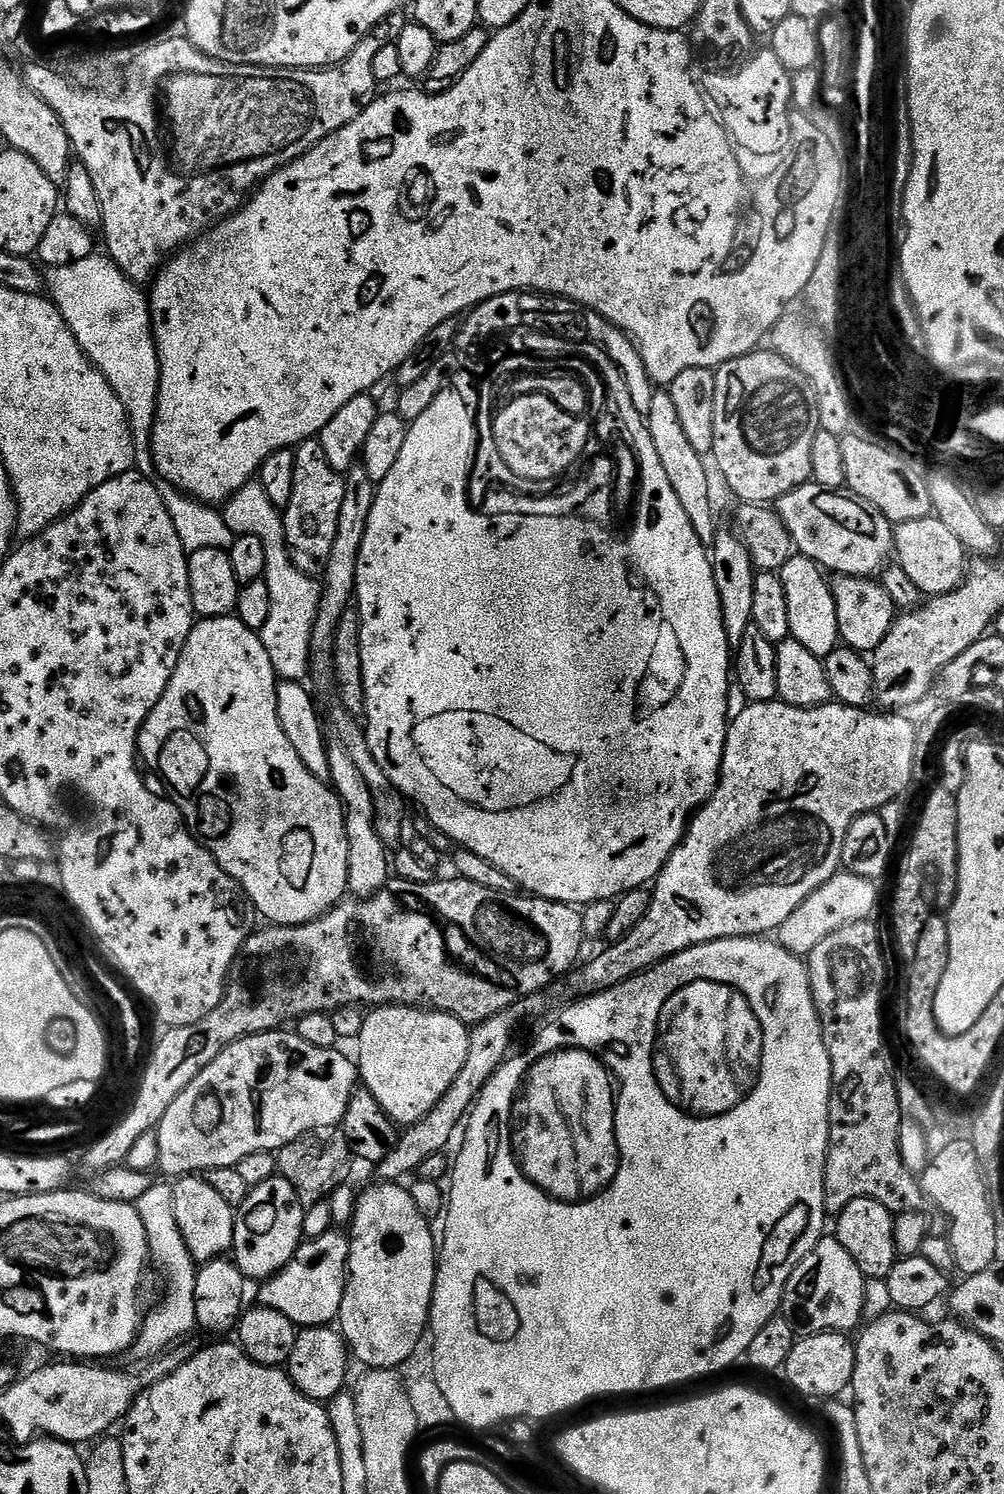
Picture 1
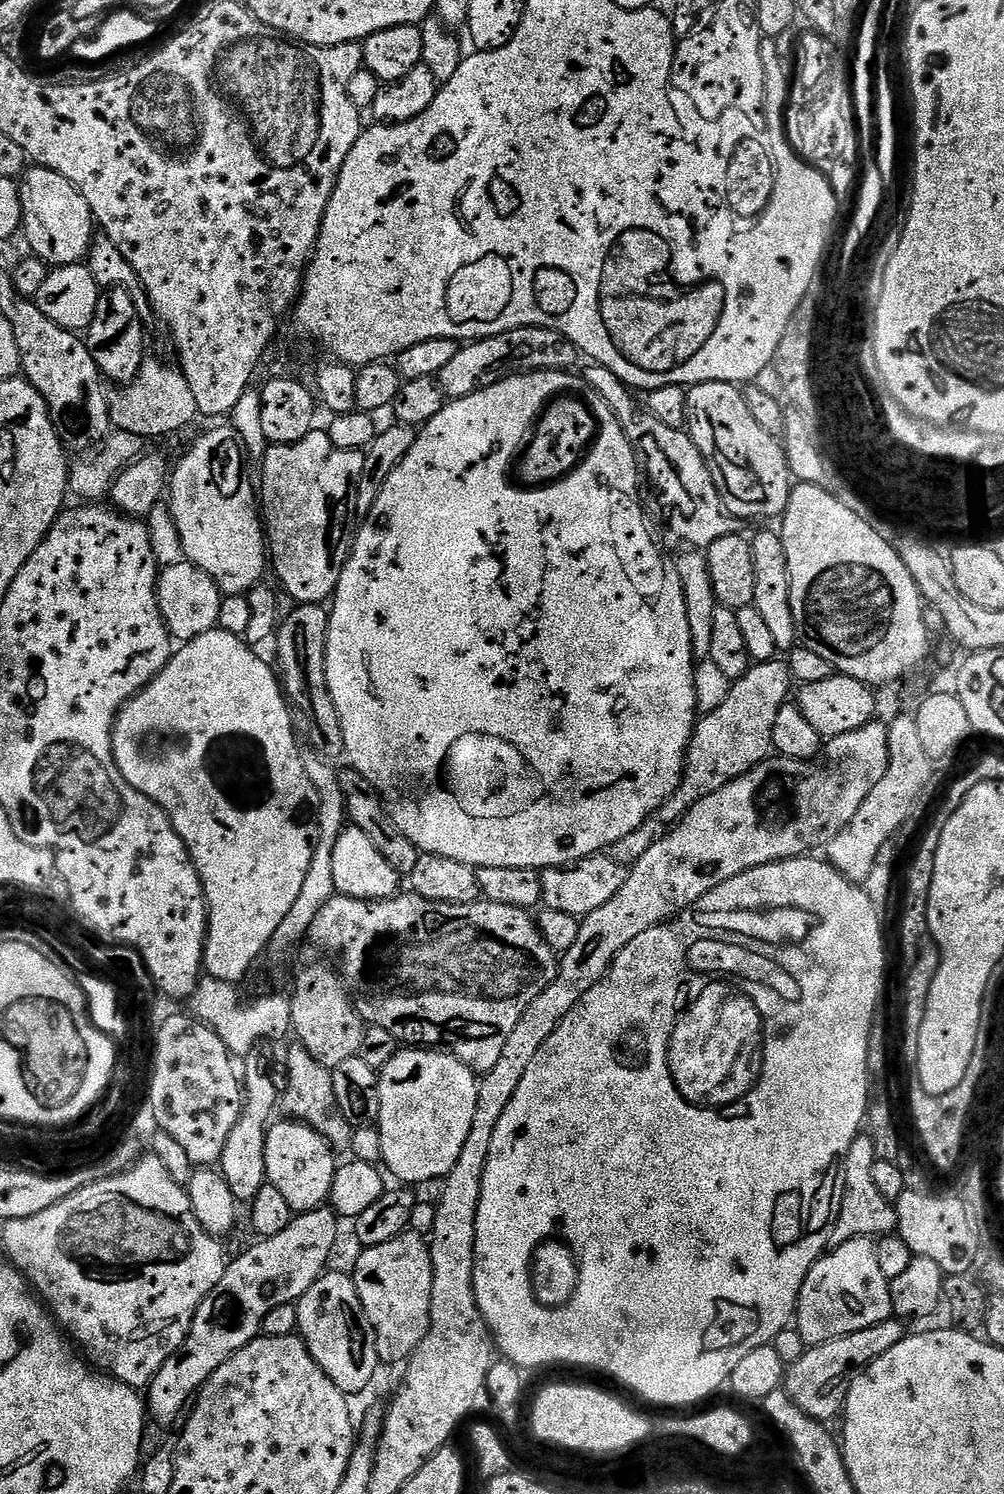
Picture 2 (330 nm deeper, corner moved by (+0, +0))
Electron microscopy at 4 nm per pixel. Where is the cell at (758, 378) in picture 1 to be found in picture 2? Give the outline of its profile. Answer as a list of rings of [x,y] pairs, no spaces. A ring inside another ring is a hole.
[[[707,380],[704,384],[693,384],[688,388],[688,406],[686,431],[709,468],[718,474],[716,485],[730,514],[740,517],[744,522],[756,520],[759,516],[783,517],[794,487],[792,469],[788,467],[788,453],[777,437],[758,426],[754,414],[750,414],[750,406],[743,391],[725,380]]]

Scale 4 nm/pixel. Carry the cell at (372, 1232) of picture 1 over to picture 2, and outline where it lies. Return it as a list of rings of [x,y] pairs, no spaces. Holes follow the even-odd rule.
[[[409,1230],[398,1238],[390,1238],[390,1242],[382,1242],[382,1246],[364,1248],[361,1253],[351,1278],[376,1335],[378,1358],[384,1366],[403,1365],[418,1350],[430,1326],[432,1254],[429,1241]]]

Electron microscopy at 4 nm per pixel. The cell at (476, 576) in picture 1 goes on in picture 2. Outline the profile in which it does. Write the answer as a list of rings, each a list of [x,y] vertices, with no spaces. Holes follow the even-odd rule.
[[[524,372],[521,376],[508,376],[502,382],[494,382],[494,386],[486,386],[466,398],[448,400],[430,422],[426,422],[416,433],[414,446],[410,446],[410,454],[402,458],[402,462],[386,478],[382,490],[371,501],[368,517],[360,528],[360,533],[355,533],[351,541],[352,552],[344,561],[344,569],[338,578],[336,595],[330,601],[328,613],[328,637],[326,638],[326,682],[330,686],[330,694],[334,698],[334,706],[338,710],[338,718],[342,722],[342,738],[344,739],[344,751],[347,763],[366,782],[370,782],[376,788],[388,810],[388,817],[414,842],[414,846],[424,854],[438,854],[442,858],[454,858],[454,862],[462,862],[478,869],[482,866],[518,866],[519,868],[534,868],[543,870],[546,868],[560,868],[563,864],[572,864],[575,860],[585,860],[588,856],[594,856],[611,849],[612,844],[626,838],[628,834],[638,830],[642,822],[653,819],[659,813],[663,804],[679,788],[680,780],[684,772],[684,760],[691,741],[692,732],[698,721],[698,709],[696,707],[696,666],[697,658],[692,653],[692,631],[690,630],[690,618],[686,598],[682,590],[682,582],[676,573],[675,563],[664,561],[652,532],[648,529],[648,520],[644,517],[644,508],[639,504],[640,480],[642,484],[642,468],[638,463],[638,453],[628,441],[623,426],[618,418],[606,415],[603,419],[605,432],[600,436],[600,448],[592,452],[592,460],[580,468],[576,474],[560,474],[554,478],[560,478],[560,485],[566,482],[566,486],[558,489],[532,490],[532,484],[518,486],[518,474],[514,480],[514,451],[518,442],[518,434],[523,427],[528,426],[528,420],[536,416],[550,414],[552,408],[540,406],[552,392],[564,392],[564,388],[576,388],[576,374],[567,372]]]

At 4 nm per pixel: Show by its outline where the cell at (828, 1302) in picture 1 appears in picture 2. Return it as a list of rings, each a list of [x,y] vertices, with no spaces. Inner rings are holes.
[[[859,1236],[835,1245],[814,1262],[806,1282],[802,1282],[794,1317],[794,1327],[802,1334],[805,1345],[825,1344],[846,1334],[858,1334],[858,1330],[878,1326],[878,1322],[892,1316],[890,1281],[878,1267],[876,1246],[875,1239]]]

